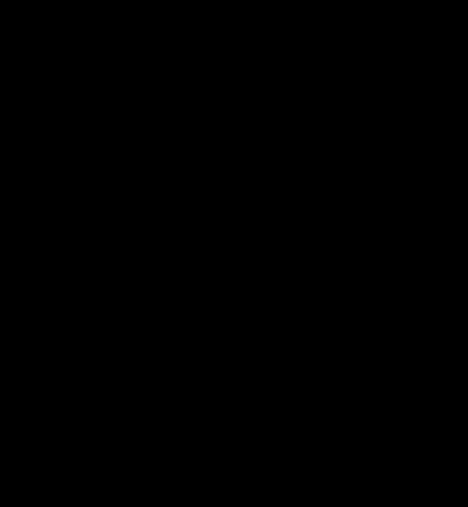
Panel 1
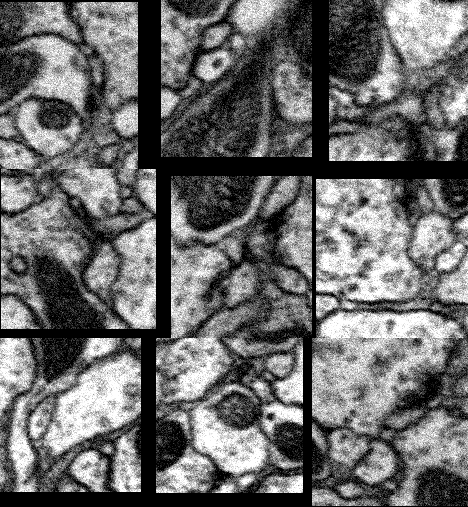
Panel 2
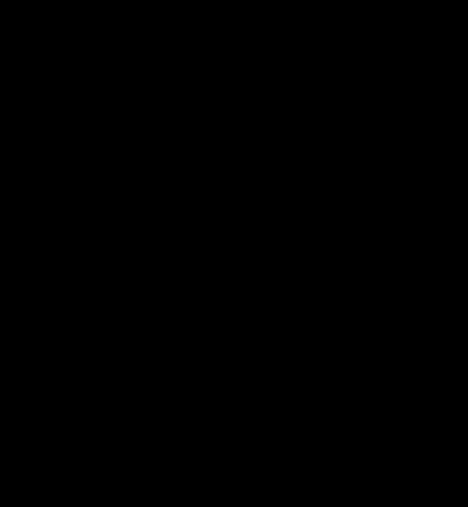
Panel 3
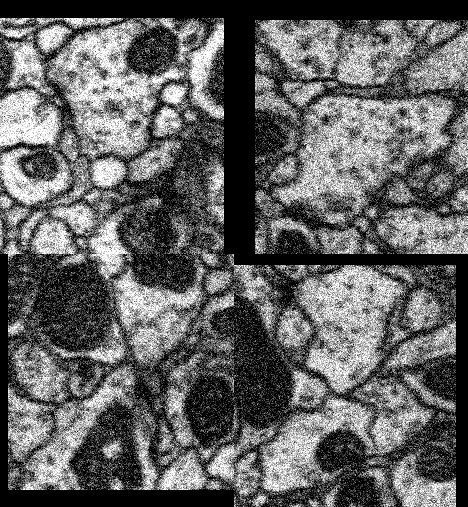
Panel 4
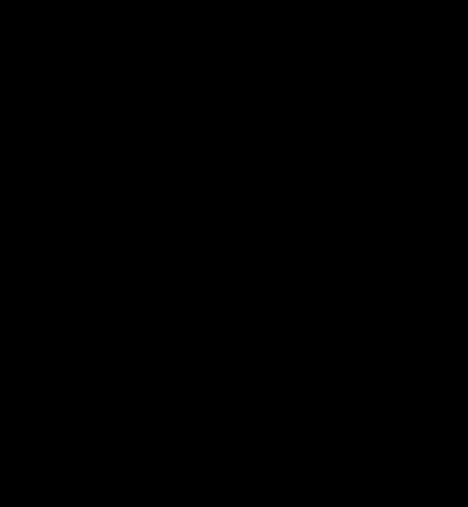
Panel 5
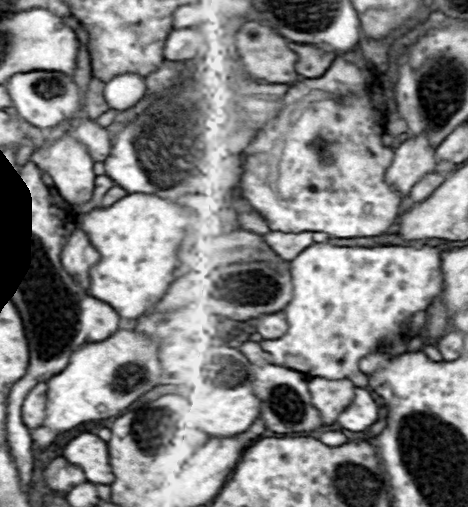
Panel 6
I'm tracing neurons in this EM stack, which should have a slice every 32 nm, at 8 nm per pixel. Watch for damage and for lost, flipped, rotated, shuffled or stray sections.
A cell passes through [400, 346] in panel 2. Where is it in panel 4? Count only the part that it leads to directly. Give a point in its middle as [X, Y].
[352, 146]

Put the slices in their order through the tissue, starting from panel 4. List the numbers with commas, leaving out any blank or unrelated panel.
4, 6, 2

